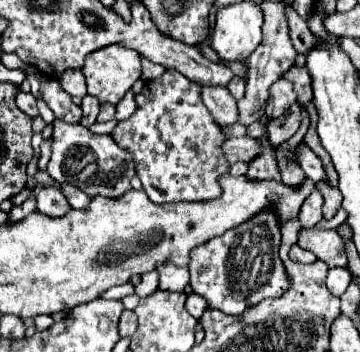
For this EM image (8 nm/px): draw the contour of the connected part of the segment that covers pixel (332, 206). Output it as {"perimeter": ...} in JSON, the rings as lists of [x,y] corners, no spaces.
{"perimeter":[[[319,181],[317,189],[321,191],[321,195],[323,195],[323,199],[325,199],[325,203],[323,203],[323,215],[325,215],[325,219],[329,219],[329,217],[333,217],[333,215],[337,213],[337,209],[341,207],[341,193],[339,193],[335,187],[329,187],[325,181],[323,181],[323,183]]]}

